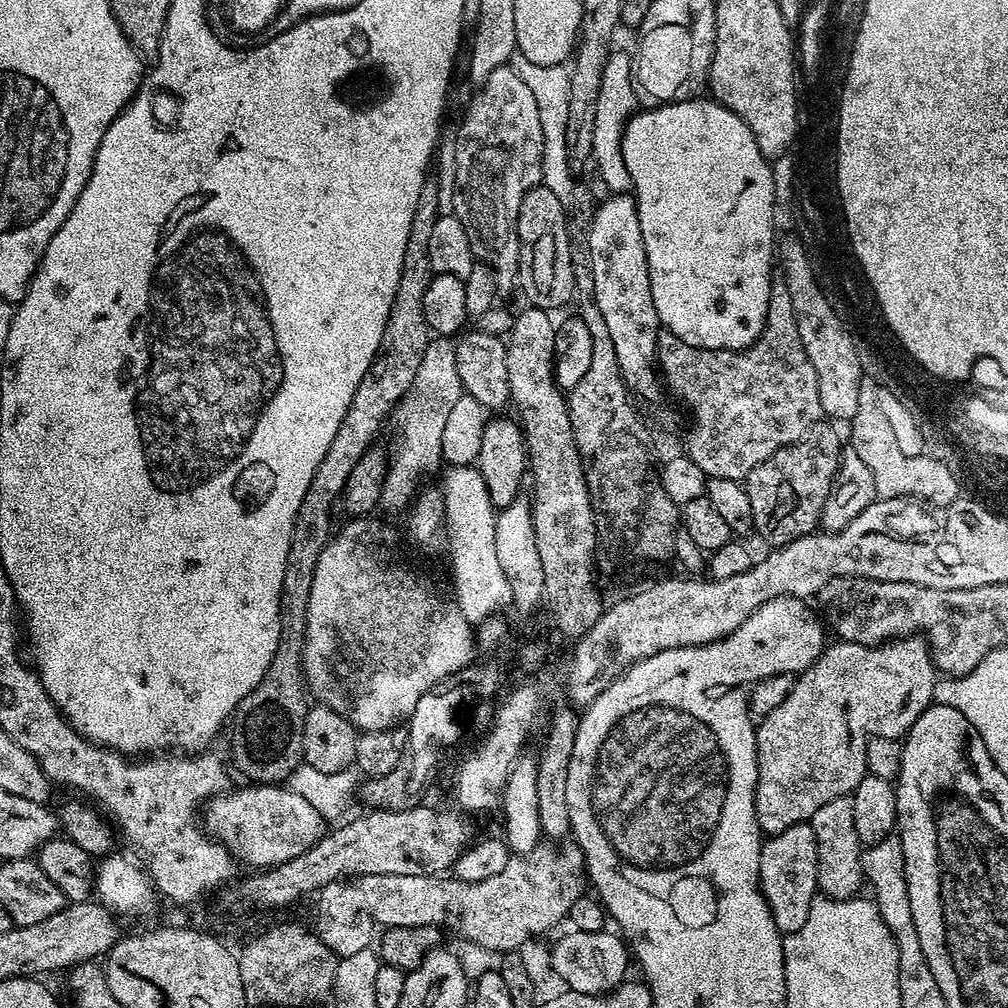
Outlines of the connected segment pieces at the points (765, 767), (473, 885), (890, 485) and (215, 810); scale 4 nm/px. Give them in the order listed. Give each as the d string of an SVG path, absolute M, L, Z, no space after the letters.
M919 635L906 636L898 640L890 640L886 644L877 644L876 647L871 648L870 646L862 646L861 644L850 644L847 642L835 642L836 644L829 643L825 647L824 651L820 653L819 656L813 659L812 663L808 665L807 668L803 669L793 679L792 689L790 694L786 694L786 698L782 702L782 706L774 706L774 710L770 710L770 714L766 714L762 717L759 723L756 724L756 753L758 754L758 786L756 787L756 820L760 823L761 833L764 834L775 834L777 832L782 832L786 830L787 827L794 826L795 824L802 823L804 821L811 821L814 814L818 814L818 810L822 810L822 806L826 806L826 802L834 802L834 798L839 796L852 796L855 788L860 782L862 782L864 776L868 775L868 763L866 762L866 746L868 745L870 737L874 736L885 736L886 738L894 738L895 740L900 740L901 738L907 736L910 726L914 726L914 722L918 722L920 717L926 709L932 707L934 701L932 695L934 694L934 686L938 679L938 673L936 670L936 665L932 662L932 653L928 651L927 640L921 638Z
M540 842L536 849L524 855L511 855L506 866L498 874L480 882L461 881L457 878L435 876L407 876L406 874L370 874L361 876L359 888L365 894L366 906L372 912L377 925L384 928L398 926L430 926L435 924L441 930L449 928L452 932L461 932L472 944L485 948L488 952L512 954L527 942L531 936L540 936L548 932L559 920L567 917L570 906L586 892L586 867L584 852L575 842L564 842L555 852L549 843Z
M864 388L864 396L858 396L858 410L850 421L850 427L850 446L870 469L870 474L874 477L874 490L879 499L913 496L916 500L925 500L934 506L946 506L946 501L955 496L955 484L948 472L944 472L944 476L924 476L918 470L922 462L910 462L910 458L904 460L898 454L896 440L892 440L892 432L888 432L884 416L876 412L876 396L872 396L872 388Z
M255 782L247 786L214 796L202 808L207 835L223 844L241 865L249 864L252 870L275 868L290 858L298 858L298 854L310 850L326 835L324 817L291 787Z

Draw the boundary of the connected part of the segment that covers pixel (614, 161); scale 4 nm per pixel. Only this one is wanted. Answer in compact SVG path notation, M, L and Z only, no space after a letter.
M615 49L608 55L603 67L602 85L599 86L597 117L594 118L594 146L592 157L600 176L612 194L620 194L629 189L631 180L626 170L624 156L620 153L620 133L624 125L635 115L638 104L638 90L634 79L634 60L631 53Z

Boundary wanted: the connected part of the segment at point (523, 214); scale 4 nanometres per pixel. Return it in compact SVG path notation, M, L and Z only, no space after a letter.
M537 186L531 188L522 198L520 217L516 223L516 233L520 243L520 275L518 277L519 291L524 291L524 296L529 305L534 308L553 310L552 308L564 308L568 303L573 303L576 290L574 269L570 258L570 238L567 236L566 216L562 210L562 204L558 202L550 189Z

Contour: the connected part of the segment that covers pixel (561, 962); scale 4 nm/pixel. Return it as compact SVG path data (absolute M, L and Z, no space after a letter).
M571 929L568 932L555 944L550 956L550 962L553 970L566 983L563 985L569 991L590 994L591 996L604 995L625 981L628 960L630 964L630 950L621 935L618 935L615 931L612 933L611 930L588 932Z

